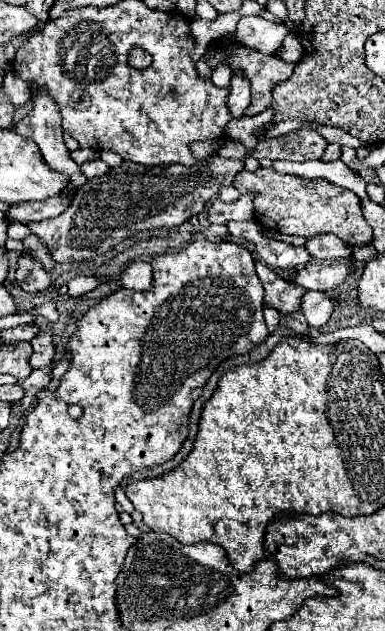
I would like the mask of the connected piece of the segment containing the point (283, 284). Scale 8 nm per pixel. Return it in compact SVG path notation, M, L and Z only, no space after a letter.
M256 261L256 273L264 285L264 301L266 303L270 303L274 309L278 309L284 315L290 315L300 309L300 297L304 295L306 289L280 277L278 273L268 269L260 261Z

